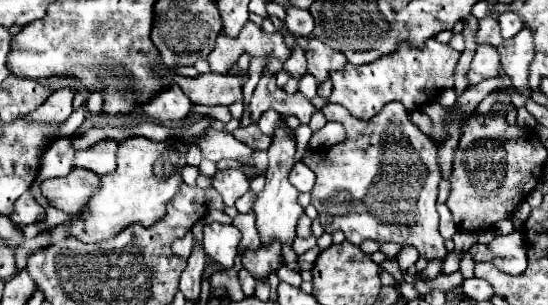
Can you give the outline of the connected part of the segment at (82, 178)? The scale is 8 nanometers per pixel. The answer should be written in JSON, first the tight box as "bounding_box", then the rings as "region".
{"bounding_box":[40,167,100,213],"region":[[[74,167],[66,177],[46,179],[40,187],[42,195],[50,201],[52,207],[58,207],[66,213],[78,213],[90,201],[90,195],[94,195],[98,183],[100,175],[94,171]]]}

